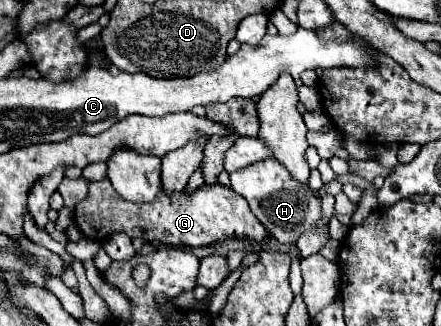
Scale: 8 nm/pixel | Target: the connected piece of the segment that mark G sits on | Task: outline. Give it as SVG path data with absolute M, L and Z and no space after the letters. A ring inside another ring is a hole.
M99 180L93 182L93 192L75 206L75 224L83 232L85 238L101 242L101 236L123 232L129 238L145 238L159 240L171 246L213 246L215 240L227 238L243 238L251 242L267 242L269 234L263 224L255 218L245 198L237 196L231 188L225 186L201 186L195 194L179 194L169 198L163 190L157 200L151 204L133 204L117 198L111 182Z

